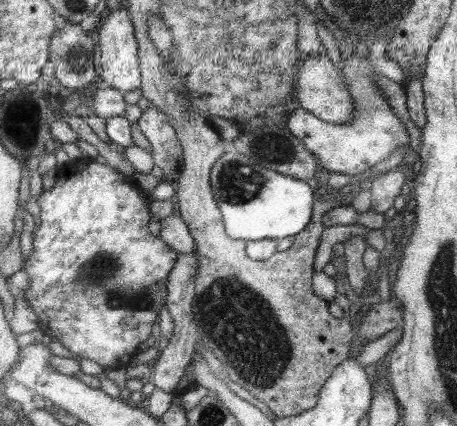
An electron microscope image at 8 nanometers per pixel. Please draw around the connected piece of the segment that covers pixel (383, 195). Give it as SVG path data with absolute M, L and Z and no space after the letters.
M397 166L372 180L372 186L369 189L371 196L369 210L383 214L393 206L394 198L400 194L400 189L406 181L402 169Z

